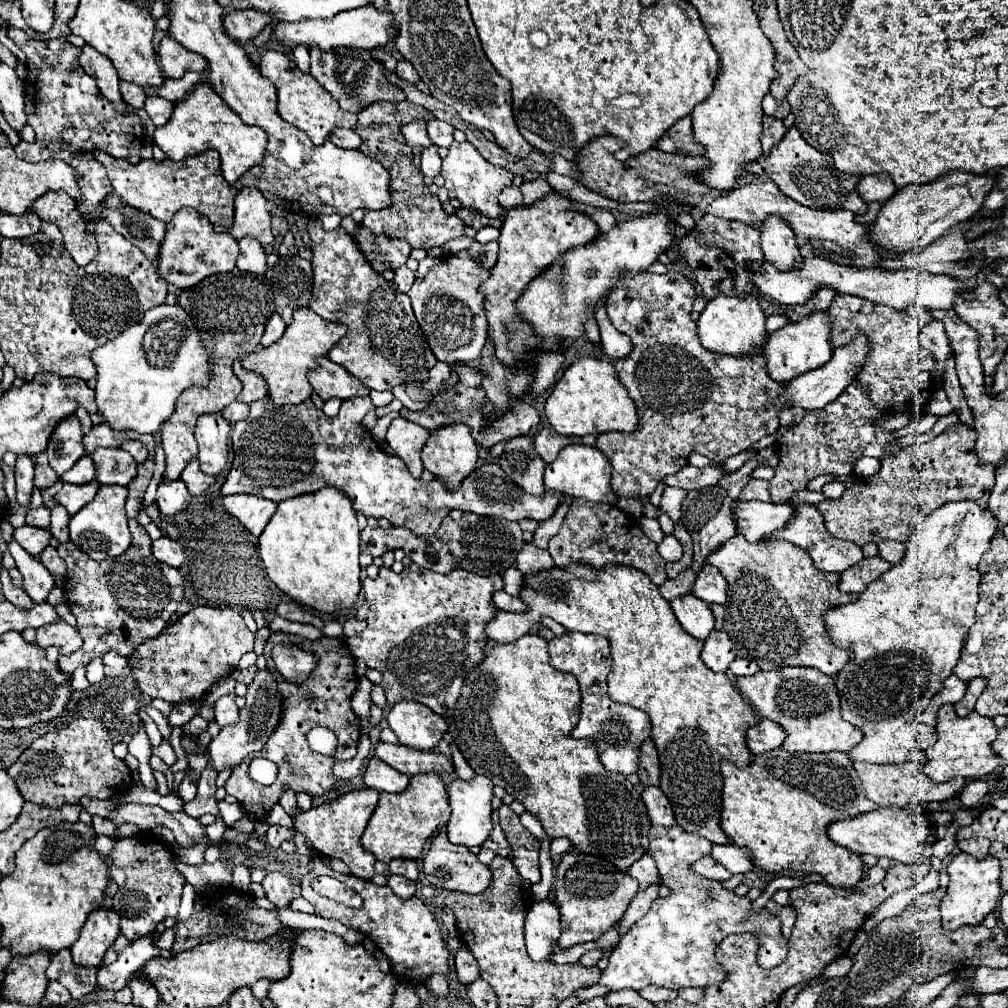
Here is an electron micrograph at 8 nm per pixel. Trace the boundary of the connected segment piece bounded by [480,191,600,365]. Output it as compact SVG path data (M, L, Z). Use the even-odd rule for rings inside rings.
M552 191L544 199L536 201L532 207L516 207L510 209L504 215L504 225L500 229L500 251L498 251L498 261L492 267L492 275L482 283L480 291L486 295L484 309L490 325L490 335L494 341L496 357L504 361L506 365L510 363L520 363L528 361L530 353L534 347L540 345L536 335L532 335L532 329L528 323L524 323L520 317L516 317L514 301L520 297L524 287L548 265L554 263L564 251L584 245L600 233L596 223L588 219L588 215L580 215L580 211L572 211L568 203L574 203L568 195Z

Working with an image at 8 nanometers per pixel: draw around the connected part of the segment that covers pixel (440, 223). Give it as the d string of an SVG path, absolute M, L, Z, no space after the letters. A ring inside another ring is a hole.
M372 103L358 113L356 133L362 139L360 151L364 155L372 157L374 161L378 161L390 173L390 195L392 195L390 207L386 207L384 211L366 211L362 225L368 227L376 235L388 235L392 239L404 239L412 247L428 251L436 245L440 247L440 245L448 243L450 239L462 237L464 223L456 215L448 215L442 209L438 197L424 185L424 181L422 181L424 175L414 165L412 149L406 145L406 141L400 133L400 127L416 120L416 117L430 121L434 115L428 113L428 109L424 109L424 107L414 109L414 112L412 107L405 113L400 113L400 109L402 109L400 105L394 107L392 103Z

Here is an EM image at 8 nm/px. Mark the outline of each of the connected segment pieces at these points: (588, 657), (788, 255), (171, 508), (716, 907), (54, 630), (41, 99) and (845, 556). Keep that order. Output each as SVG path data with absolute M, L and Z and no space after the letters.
M568 633L564 637L556 637L548 645L550 665L558 671L570 671L580 685L582 695L582 711L578 727L572 729L572 737L576 739L592 739L598 757L606 771L616 771L620 775L630 775L638 771L638 755L640 743L650 737L650 719L644 711L634 709L630 705L612 703L606 693L606 677L612 669L612 653L610 643L602 635L586 635L586 633Z
M776 215L764 223L760 245L764 259L780 271L788 271L790 267L798 267L802 263L800 247L796 247L796 235L792 227L788 227L784 219L776 219Z
M162 479L158 485L158 491L156 491L156 505L162 515L174 515L188 507L190 497L192 495L188 493L186 485L180 479L176 479L176 481Z
M674 825L674 827L650 827L648 833L648 853L654 857L662 883L666 887L670 887L674 893L666 899L658 899L650 911L636 921L630 931L620 939L616 951L610 953L610 963L608 967L602 971L598 985L608 987L608 991L622 991L622 989L634 989L640 991L642 987L654 983L658 987L672 987L672 989L680 989L680 987L706 987L712 983L718 983L724 979L722 969L718 967L716 959L714 959L714 949L716 945L732 935L732 933L744 933L744 931L752 931L758 935L760 939L760 967L764 969L772 969L776 965L780 965L786 959L786 951L788 951L788 941L782 937L780 933L780 919L770 915L768 911L762 911L760 915L750 913L750 899L746 897L736 897L734 891L726 891L720 887L718 881L710 881L704 879L696 873L690 871L690 865L708 855L712 843L708 839L702 839L696 833L688 833L682 827Z
M58 619L58 621L54 621L50 625L44 625L44 627L40 627L36 631L36 645L38 647L58 645L62 649L60 655L68 655L68 653L72 653L72 651L82 647L82 637L64 619Z
M6 27L6 35L26 55L26 115L28 125L36 131L34 143L20 139L20 143L16 145L16 155L32 163L62 159L72 165L78 173L84 197L84 203L78 205L78 209L82 215L86 215L86 211L92 211L110 191L104 167L96 159L92 159L90 153L100 149L130 163L138 163L140 149L144 147L142 121L136 115L134 107L128 107L126 113L118 113L116 107L112 107L112 103L108 103L108 99L100 95L96 81L80 67L80 49L70 41L34 41L24 31L12 31L12 27Z
M806 503L804 505L796 505L794 519L786 525L786 529L776 531L772 535L772 539L786 539L786 541L790 541L790 543L806 549L820 571L844 573L848 567L856 565L864 557L862 549L856 543L848 543L848 541L842 541L842 539L836 539L834 535L830 535L828 529L824 527L824 519L820 517L820 511L814 505L806 505Z

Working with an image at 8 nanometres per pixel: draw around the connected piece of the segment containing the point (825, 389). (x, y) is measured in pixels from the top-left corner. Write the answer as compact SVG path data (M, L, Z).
M856 335L856 339L852 343L848 343L844 347L836 347L832 359L826 365L792 379L788 383L788 389L784 391L784 399L790 405L802 407L802 409L820 409L820 407L828 405L852 383L852 379L856 379L856 375L860 373L860 367L864 367L864 359L868 357L866 351L868 351L868 339L864 339L864 335Z

